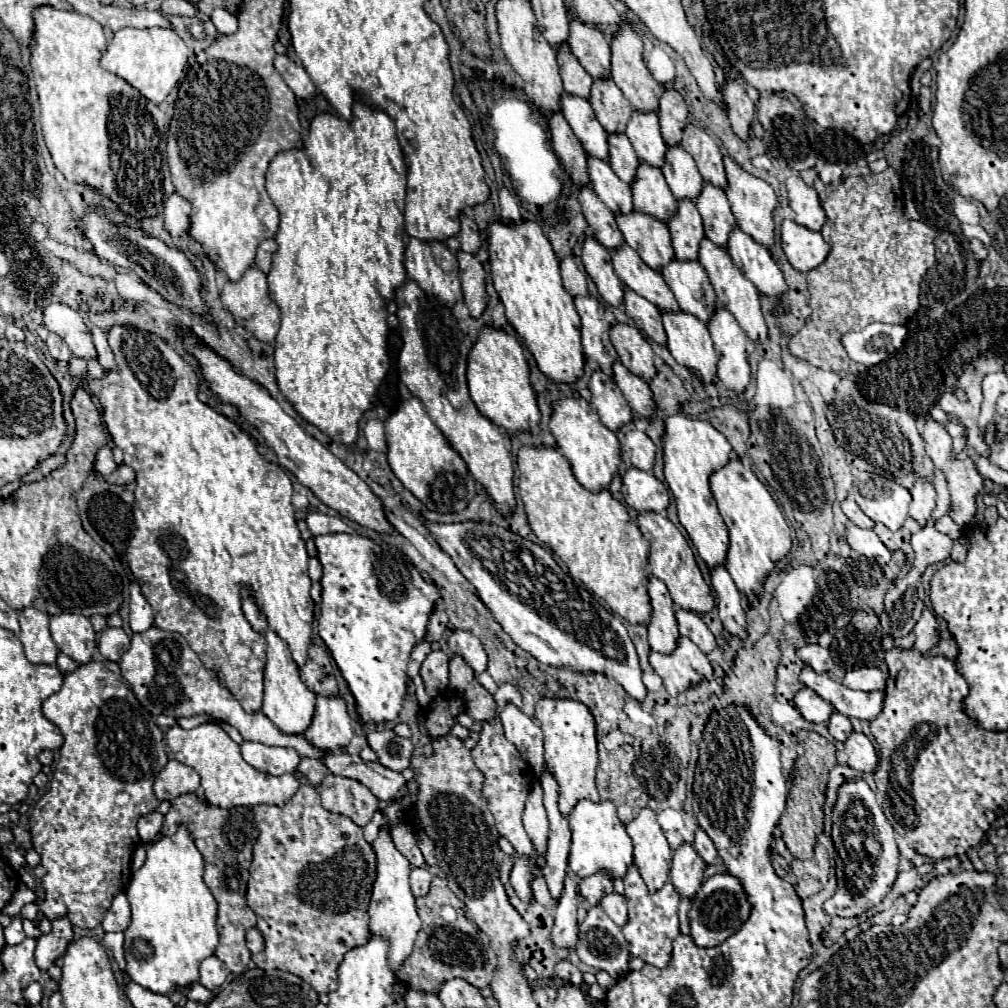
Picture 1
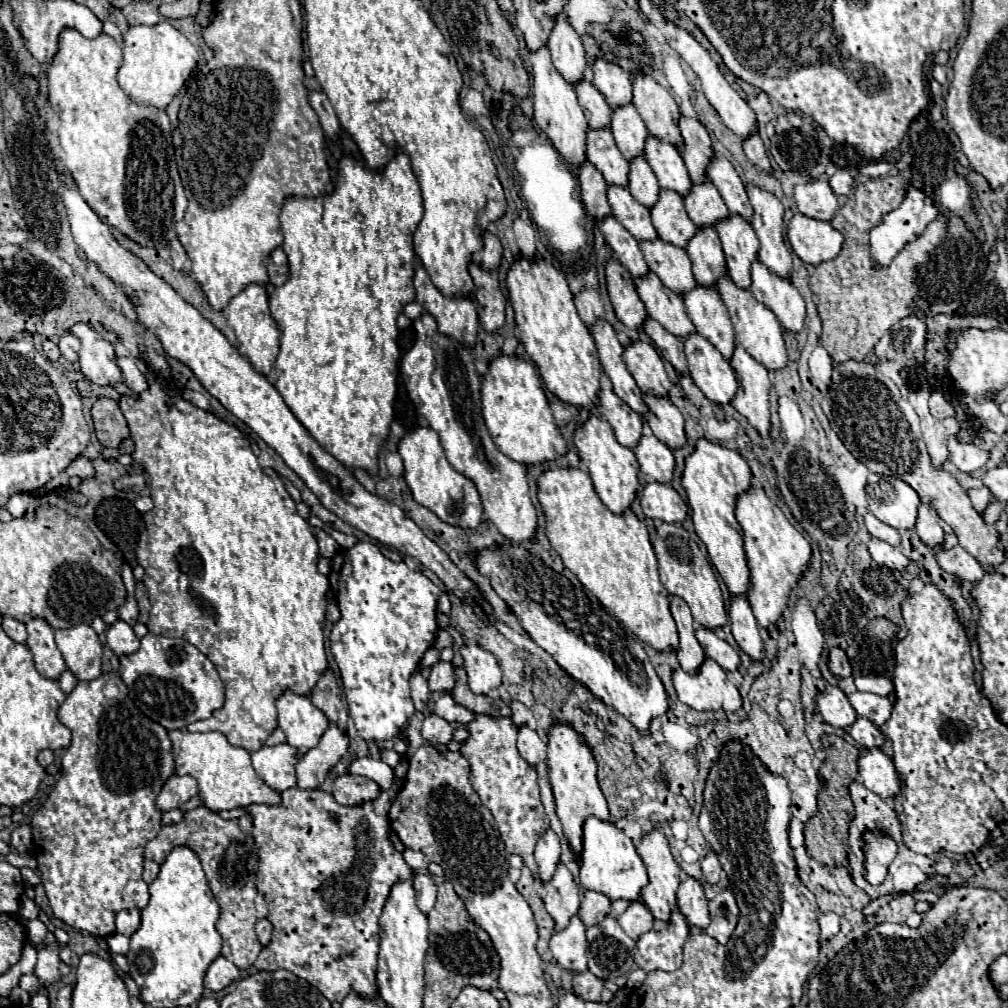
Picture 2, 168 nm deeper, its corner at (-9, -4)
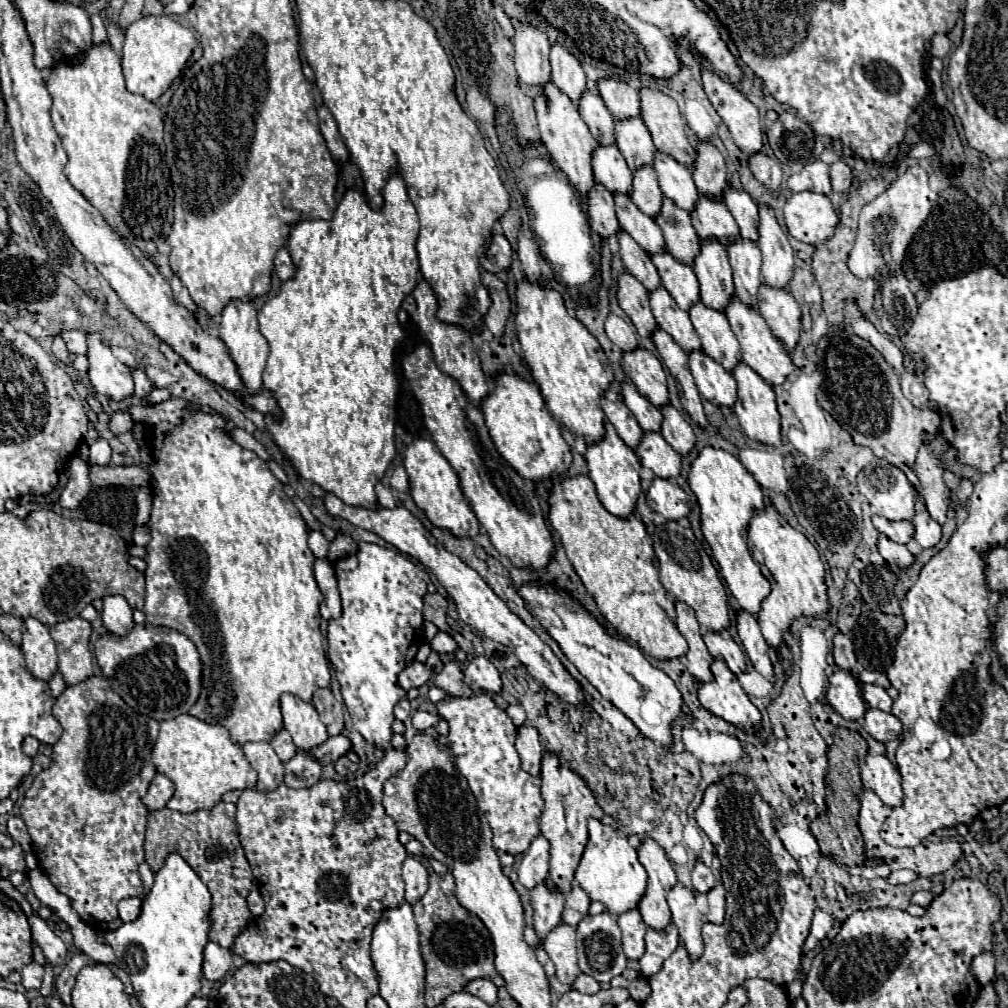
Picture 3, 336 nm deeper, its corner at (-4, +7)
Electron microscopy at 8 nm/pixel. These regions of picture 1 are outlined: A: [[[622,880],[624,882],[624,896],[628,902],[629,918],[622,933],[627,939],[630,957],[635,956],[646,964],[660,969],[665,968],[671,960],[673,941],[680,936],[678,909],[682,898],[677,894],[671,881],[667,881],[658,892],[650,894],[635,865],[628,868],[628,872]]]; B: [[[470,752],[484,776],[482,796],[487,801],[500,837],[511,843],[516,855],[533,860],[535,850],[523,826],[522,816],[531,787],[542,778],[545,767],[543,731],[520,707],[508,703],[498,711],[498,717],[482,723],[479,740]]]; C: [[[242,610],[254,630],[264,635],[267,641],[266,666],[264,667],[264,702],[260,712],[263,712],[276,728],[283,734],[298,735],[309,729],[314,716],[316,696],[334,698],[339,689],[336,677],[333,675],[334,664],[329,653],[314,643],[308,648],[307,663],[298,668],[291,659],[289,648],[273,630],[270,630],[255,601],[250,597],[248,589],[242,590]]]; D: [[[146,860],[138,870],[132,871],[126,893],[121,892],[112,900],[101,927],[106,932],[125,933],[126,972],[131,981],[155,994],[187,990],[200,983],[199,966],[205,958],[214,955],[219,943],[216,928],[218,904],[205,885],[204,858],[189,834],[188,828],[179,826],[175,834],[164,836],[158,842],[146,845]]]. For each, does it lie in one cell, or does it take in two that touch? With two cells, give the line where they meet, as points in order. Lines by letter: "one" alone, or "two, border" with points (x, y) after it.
A: one
B: two, border (498, 717), (504, 735), (530, 767), (537, 781)
C: two, border (300, 669), (300, 679), (316, 695)
D: two, border (126, 893), (125, 896), (131, 916), (130, 922), (124, 930), (125, 932)

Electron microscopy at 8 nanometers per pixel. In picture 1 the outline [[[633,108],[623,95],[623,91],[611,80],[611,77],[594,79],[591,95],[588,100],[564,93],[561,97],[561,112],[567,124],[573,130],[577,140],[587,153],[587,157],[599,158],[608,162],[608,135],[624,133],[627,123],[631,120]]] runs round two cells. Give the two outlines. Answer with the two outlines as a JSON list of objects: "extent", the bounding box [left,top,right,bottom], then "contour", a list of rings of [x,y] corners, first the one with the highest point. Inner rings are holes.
[{"extent":[588,77,633,135],"contour":[[[611,77],[594,79],[588,102],[607,135],[624,133],[633,108]]]},{"extent":[561,93,608,162],"contour":[[[564,93],[561,97],[561,112],[573,130],[577,140],[587,153],[587,157],[608,162],[608,135],[592,110],[588,100]]]}]

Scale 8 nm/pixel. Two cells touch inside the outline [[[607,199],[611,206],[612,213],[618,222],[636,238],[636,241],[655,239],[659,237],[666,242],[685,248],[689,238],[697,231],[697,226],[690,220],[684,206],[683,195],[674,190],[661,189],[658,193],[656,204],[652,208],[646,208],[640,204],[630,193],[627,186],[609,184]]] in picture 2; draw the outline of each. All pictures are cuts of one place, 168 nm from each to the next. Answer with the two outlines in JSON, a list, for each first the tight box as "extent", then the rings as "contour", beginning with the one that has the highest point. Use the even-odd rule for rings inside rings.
[{"extent":[607,184,658,241],"contour":[[[609,184],[607,199],[611,206],[611,215],[636,238],[636,241],[658,237],[652,225],[650,209],[634,198],[627,186]]]},{"extent":[649,189,698,248],"contour":[[[661,189],[656,204],[649,209],[658,237],[685,248],[698,228],[686,213],[683,195],[674,190]]]}]

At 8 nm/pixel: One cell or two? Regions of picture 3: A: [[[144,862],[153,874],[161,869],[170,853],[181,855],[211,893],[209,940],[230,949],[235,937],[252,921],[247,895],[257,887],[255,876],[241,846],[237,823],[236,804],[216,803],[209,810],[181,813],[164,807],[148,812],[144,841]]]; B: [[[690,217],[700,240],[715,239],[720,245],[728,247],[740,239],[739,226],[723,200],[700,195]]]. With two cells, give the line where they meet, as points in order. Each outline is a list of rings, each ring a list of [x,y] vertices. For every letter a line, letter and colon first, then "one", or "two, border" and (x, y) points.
A: one
B: one

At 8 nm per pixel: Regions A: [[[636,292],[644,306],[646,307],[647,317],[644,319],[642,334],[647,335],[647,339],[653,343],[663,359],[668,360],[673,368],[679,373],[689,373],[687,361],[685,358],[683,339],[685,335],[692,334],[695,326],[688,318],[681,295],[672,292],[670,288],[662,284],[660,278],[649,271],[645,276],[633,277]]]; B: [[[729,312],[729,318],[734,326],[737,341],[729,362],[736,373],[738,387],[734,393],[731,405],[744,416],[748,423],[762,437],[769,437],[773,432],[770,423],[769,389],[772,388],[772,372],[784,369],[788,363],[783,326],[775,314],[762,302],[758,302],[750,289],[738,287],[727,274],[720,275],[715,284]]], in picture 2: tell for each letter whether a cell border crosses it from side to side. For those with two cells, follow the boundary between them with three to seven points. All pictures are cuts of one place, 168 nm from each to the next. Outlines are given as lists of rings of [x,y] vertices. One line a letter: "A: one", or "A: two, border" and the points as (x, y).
A: two, border (647, 316), (653, 317), (665, 329), (682, 339)
B: two, border (737, 341), (754, 357), (771, 372)

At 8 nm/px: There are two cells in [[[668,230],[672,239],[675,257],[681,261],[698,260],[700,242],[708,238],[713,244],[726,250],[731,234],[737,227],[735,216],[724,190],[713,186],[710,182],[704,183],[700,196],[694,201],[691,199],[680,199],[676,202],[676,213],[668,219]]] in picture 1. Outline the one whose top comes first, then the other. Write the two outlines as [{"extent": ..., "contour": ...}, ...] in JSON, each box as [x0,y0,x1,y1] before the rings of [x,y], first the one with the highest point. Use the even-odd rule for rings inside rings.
[{"extent":[694,182,737,250],"contour":[[[710,182],[704,183],[694,204],[703,221],[705,236],[716,246],[726,250],[731,231],[737,227],[737,223],[725,191]]]},{"extent":[668,199,705,261],"contour":[[[691,199],[676,202],[676,213],[668,219],[675,257],[681,261],[698,260],[700,242],[705,239],[704,224]]]}]

